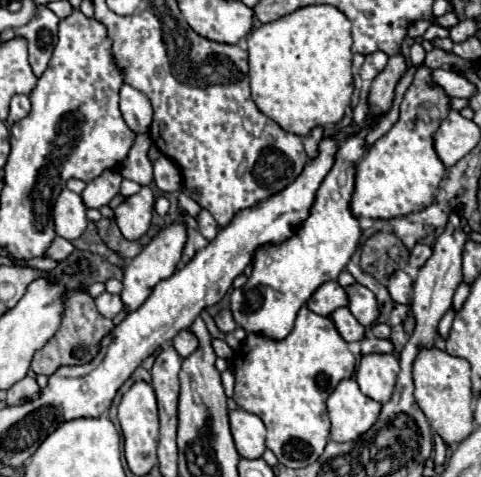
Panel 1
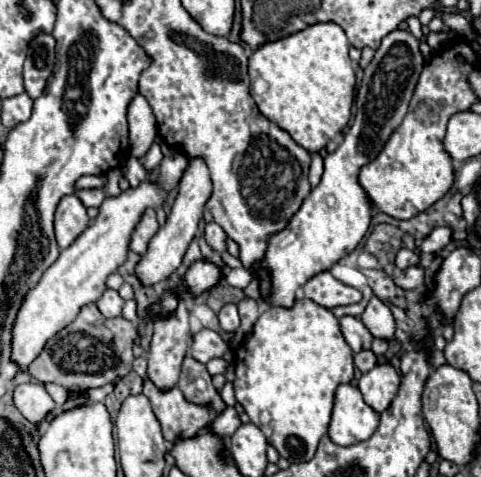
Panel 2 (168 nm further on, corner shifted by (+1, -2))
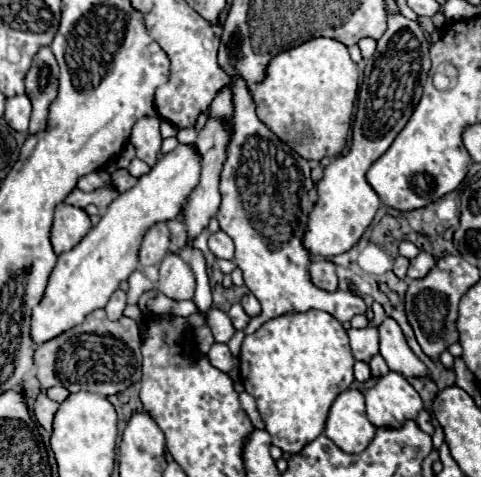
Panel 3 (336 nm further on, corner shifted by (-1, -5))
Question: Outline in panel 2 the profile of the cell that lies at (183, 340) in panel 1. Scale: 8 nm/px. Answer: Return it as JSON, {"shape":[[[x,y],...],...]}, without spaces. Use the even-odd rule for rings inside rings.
{"shape":[[[202,328],[200,332],[192,334],[190,344],[190,356],[196,358],[202,364],[208,364],[208,360],[224,356],[228,352],[228,344],[218,336],[218,332]]]}

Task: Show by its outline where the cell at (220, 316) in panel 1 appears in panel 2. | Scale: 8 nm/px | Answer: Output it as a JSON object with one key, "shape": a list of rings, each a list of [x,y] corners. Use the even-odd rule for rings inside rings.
{"shape":[[[226,304],[220,314],[218,314],[218,320],[220,320],[220,326],[228,332],[236,332],[238,326],[240,326],[240,316],[238,316],[238,308],[236,304]]]}

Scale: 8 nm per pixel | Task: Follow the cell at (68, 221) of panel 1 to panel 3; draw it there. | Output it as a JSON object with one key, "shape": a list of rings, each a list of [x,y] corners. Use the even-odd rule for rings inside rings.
{"shape":[[[60,203],[54,211],[54,225],[50,233],[50,239],[54,241],[54,253],[60,255],[64,251],[70,251],[76,243],[80,243],[90,227],[92,223],[84,209]]]}

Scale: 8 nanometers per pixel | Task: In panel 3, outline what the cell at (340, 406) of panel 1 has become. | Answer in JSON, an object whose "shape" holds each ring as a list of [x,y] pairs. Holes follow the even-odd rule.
{"shape":[[[348,389],[336,397],[324,433],[346,453],[360,453],[368,447],[376,427],[366,417],[364,395],[358,389]]]}

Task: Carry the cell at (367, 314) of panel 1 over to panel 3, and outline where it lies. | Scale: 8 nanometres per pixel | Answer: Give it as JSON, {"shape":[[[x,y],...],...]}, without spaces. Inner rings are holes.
{"shape":[[[386,317],[382,325],[378,325],[378,335],[380,335],[380,355],[384,357],[384,361],[392,371],[402,373],[406,377],[428,375],[426,365],[412,353],[412,349],[404,339],[404,333],[400,331],[400,325],[392,317]]]}

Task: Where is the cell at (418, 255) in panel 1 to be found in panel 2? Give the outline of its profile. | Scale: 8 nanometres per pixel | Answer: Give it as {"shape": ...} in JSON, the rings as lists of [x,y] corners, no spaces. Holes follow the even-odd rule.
{"shape":[[[402,248],[402,250],[396,254],[396,266],[398,266],[398,268],[404,270],[404,268],[414,266],[414,264],[418,264],[418,254],[416,254],[416,252]]]}

